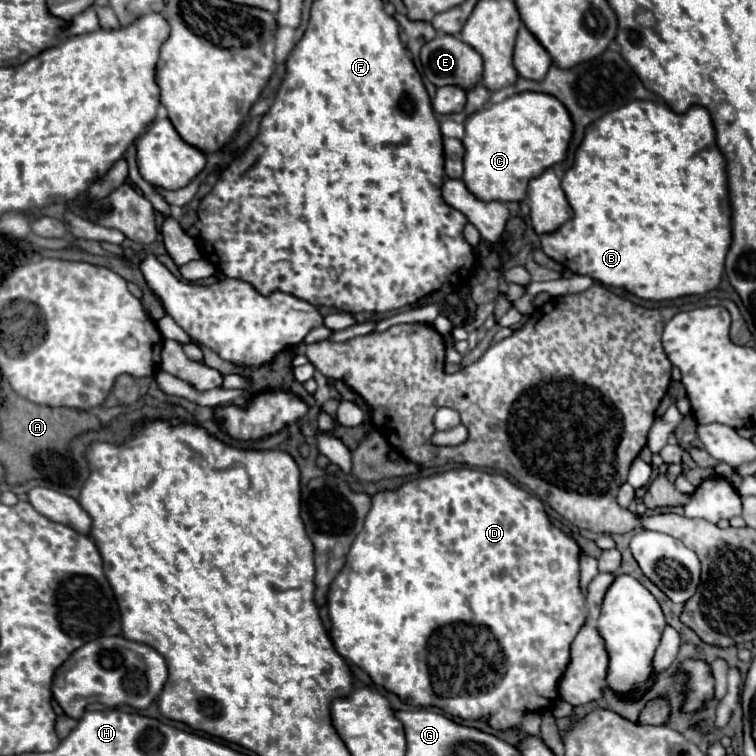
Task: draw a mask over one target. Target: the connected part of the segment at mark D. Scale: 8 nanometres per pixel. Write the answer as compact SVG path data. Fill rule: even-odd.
M472 468L448 470L430 478L418 478L398 490L378 492L366 516L362 532L350 546L342 572L334 578L328 592L328 616L332 620L332 642L336 652L360 666L378 686L400 696L404 704L436 706L446 714L464 720L490 716L492 728L520 728L524 712L550 708L558 698L558 678L570 662L570 642L588 616L584 596L580 594L580 546L562 530L550 524L542 502L530 492L518 488L502 474L488 474Z

